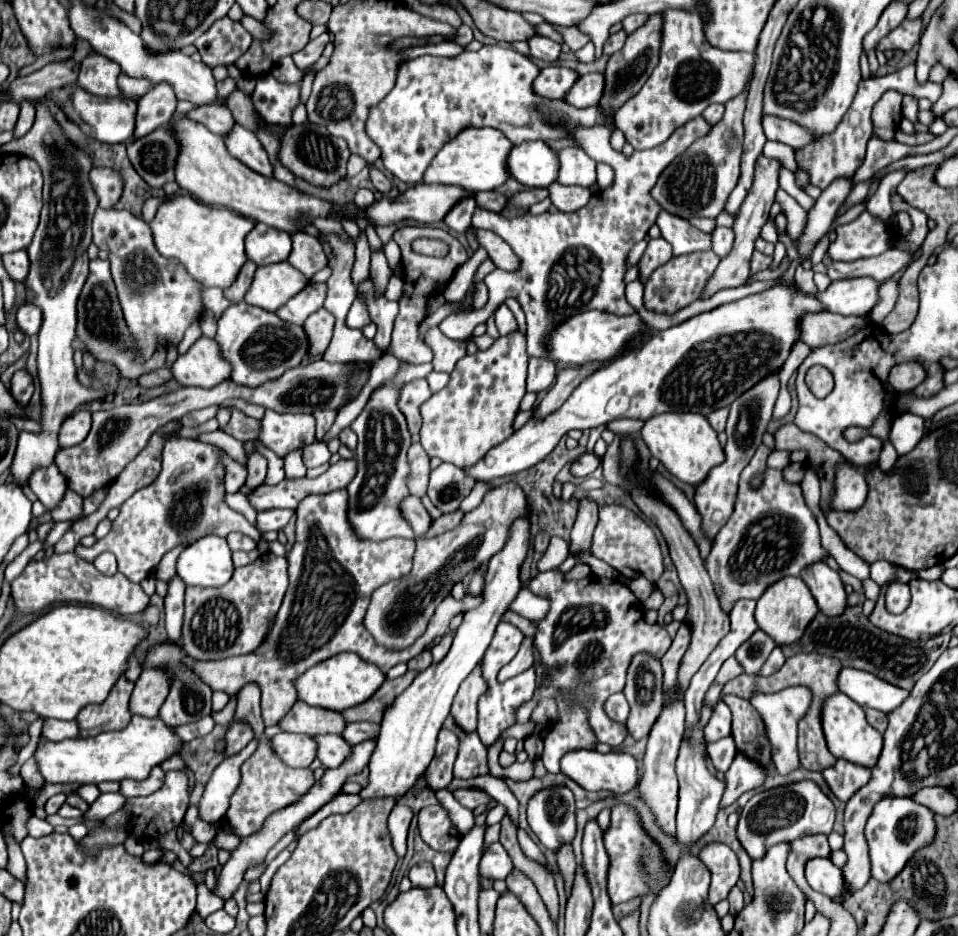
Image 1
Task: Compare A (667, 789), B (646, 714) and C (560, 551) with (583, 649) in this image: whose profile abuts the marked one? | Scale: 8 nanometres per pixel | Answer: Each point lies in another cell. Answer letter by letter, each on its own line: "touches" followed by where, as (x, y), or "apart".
A: touches (667, 649)
B: touches (631, 660)
C: touches (548, 570)

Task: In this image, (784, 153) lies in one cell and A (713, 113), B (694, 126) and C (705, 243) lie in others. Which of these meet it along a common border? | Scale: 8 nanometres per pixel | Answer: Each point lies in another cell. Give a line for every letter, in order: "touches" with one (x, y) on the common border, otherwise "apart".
A: apart
B: apart
C: apart

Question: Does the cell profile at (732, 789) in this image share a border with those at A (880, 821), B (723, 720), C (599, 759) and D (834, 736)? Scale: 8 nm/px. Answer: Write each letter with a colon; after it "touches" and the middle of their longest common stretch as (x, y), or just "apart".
A: apart
B: apart
C: apart
D: apart

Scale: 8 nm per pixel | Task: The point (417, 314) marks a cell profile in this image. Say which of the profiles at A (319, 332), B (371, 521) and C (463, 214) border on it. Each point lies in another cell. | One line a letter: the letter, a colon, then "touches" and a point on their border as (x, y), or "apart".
A: apart
B: touches (417, 363)
C: touches (447, 228)

